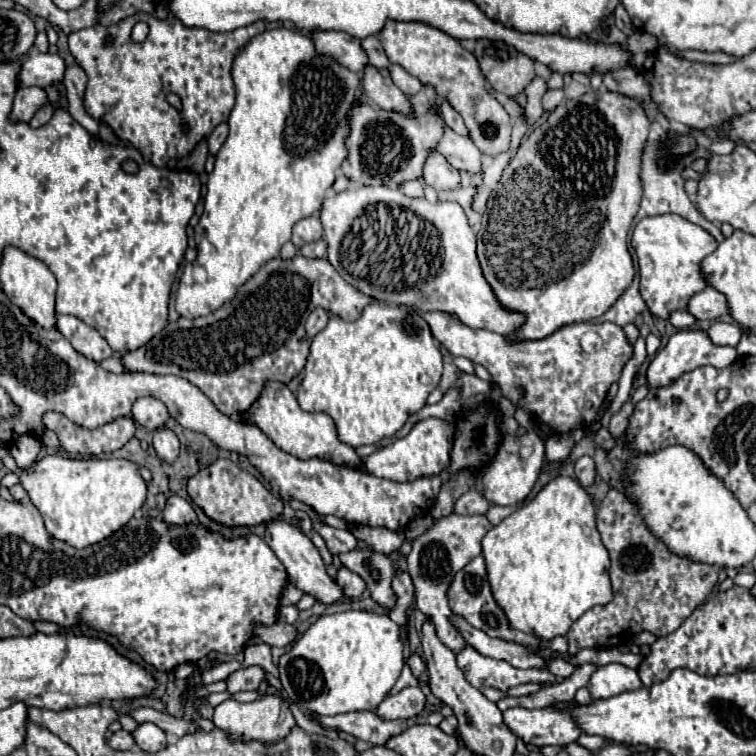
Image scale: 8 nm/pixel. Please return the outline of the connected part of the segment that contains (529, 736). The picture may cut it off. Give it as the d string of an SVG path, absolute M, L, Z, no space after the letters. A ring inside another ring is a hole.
M509 708L503 712L505 724L525 740L529 746L567 746L575 742L581 730L569 718L567 712L551 708L527 710L527 708Z

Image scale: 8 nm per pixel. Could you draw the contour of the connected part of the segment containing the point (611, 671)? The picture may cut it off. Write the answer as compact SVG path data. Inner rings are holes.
M623 664L599 666L587 682L587 690L591 692L593 698L611 698L621 692L637 690L637 688L641 688L637 670L631 670Z

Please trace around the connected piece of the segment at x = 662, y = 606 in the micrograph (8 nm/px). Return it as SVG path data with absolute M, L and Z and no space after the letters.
M609 490L597 508L597 530L611 558L613 600L605 606L595 606L573 622L567 632L569 656L577 656L585 648L603 648L617 644L633 634L633 626L643 626L655 636L665 636L677 630L691 612L701 606L717 584L717 568L709 564L679 558L655 538L637 514L637 508L619 490Z

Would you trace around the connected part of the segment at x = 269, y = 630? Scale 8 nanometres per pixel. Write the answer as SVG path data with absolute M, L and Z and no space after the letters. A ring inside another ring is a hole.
M281 620L273 622L273 624L261 624L261 622L255 622L253 624L253 634L251 638L247 640L247 646L253 646L253 644L269 644L269 646L287 646L289 642L295 640L295 626L291 624L285 624Z

